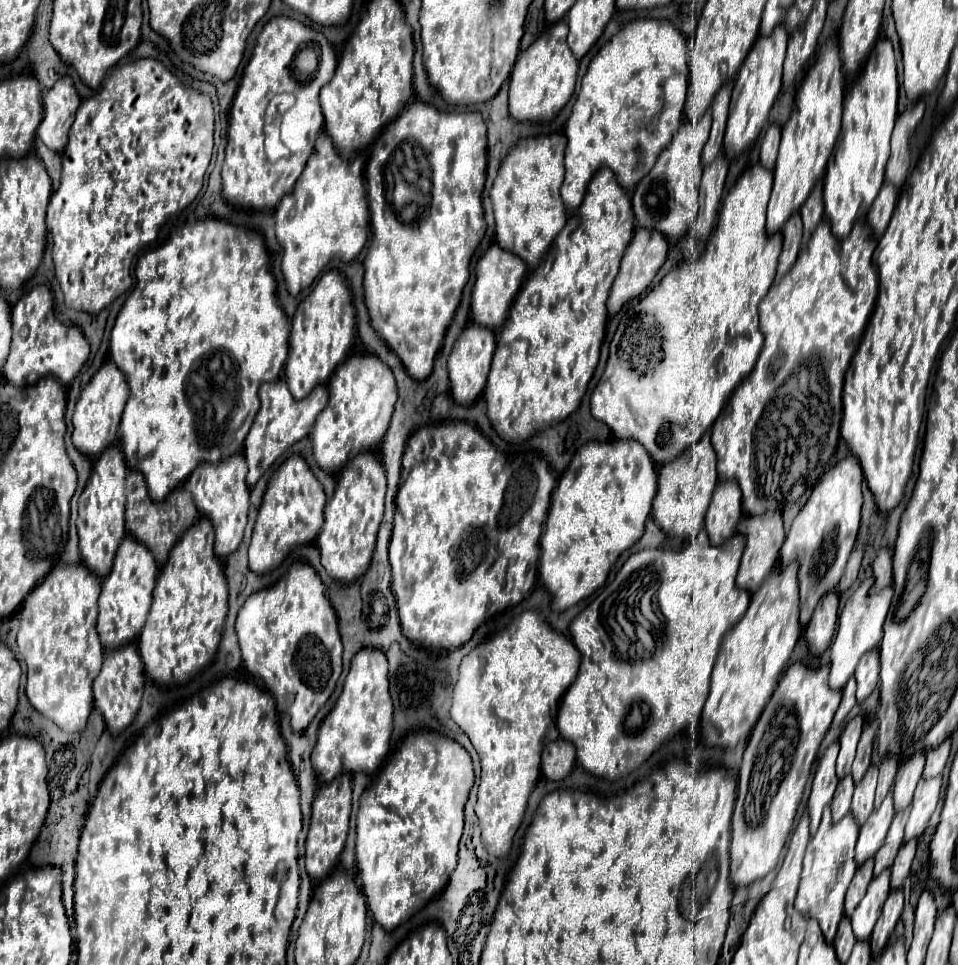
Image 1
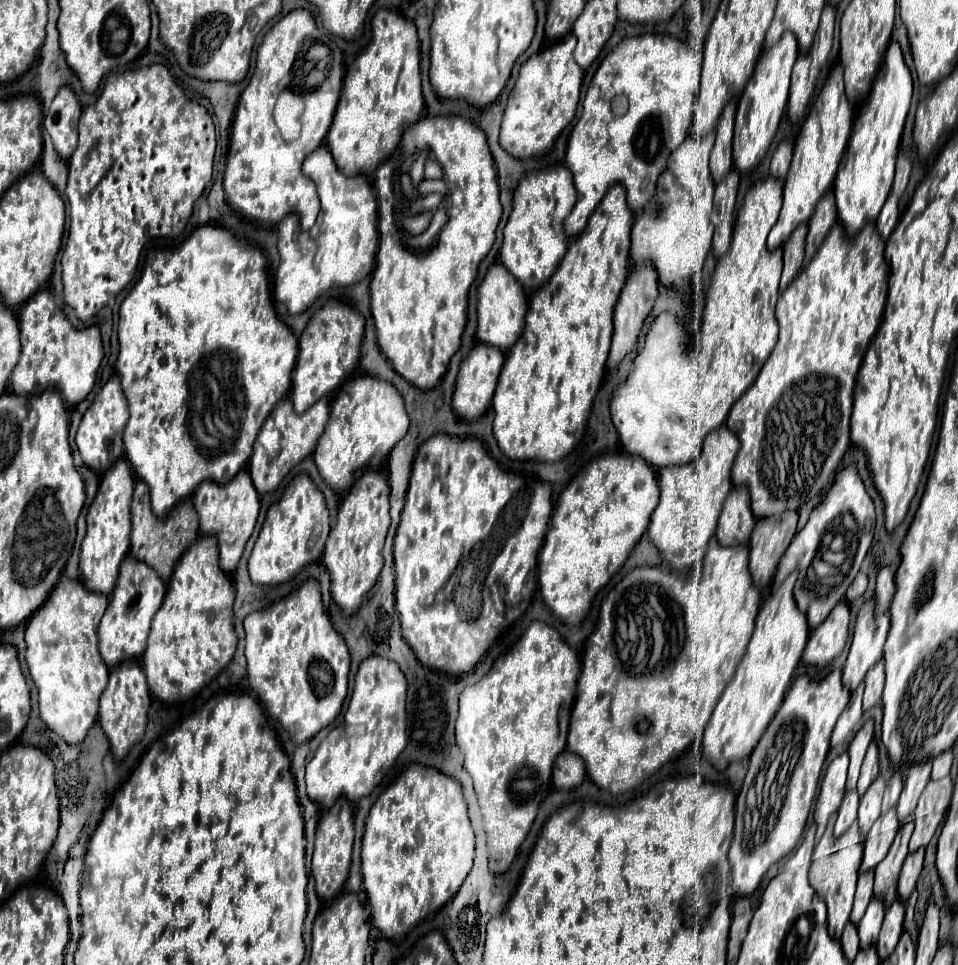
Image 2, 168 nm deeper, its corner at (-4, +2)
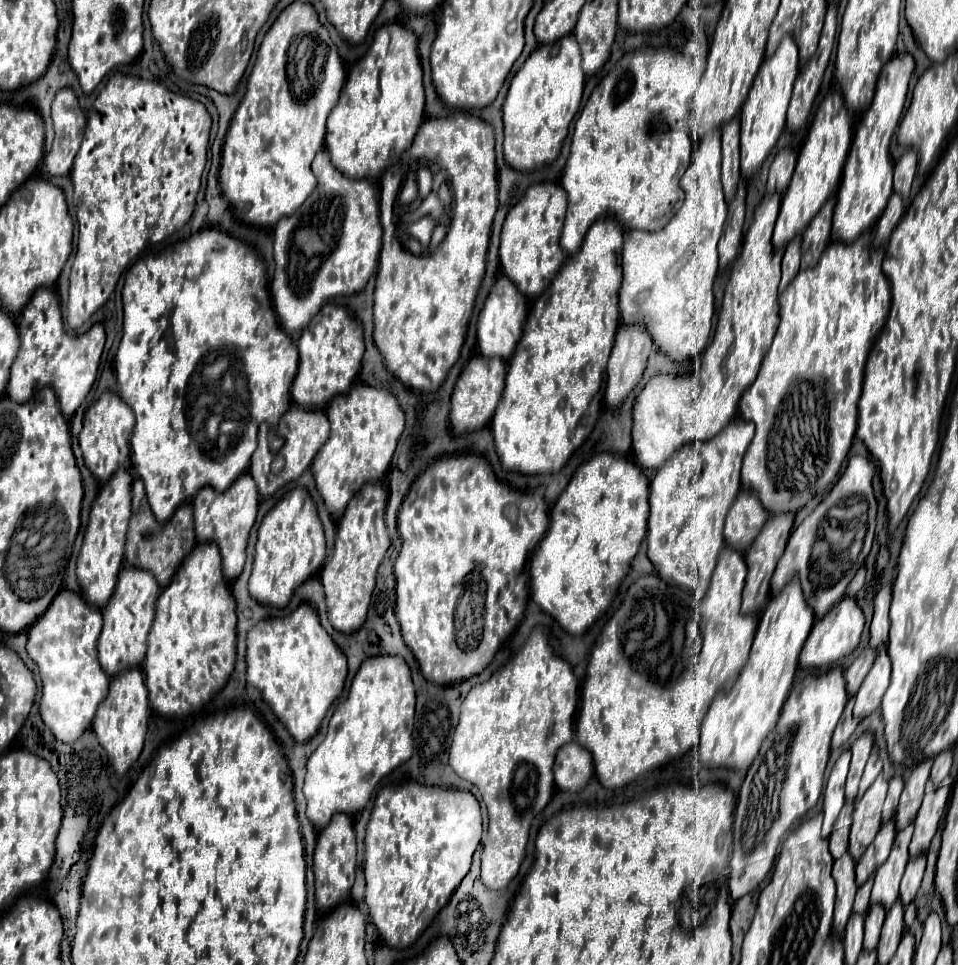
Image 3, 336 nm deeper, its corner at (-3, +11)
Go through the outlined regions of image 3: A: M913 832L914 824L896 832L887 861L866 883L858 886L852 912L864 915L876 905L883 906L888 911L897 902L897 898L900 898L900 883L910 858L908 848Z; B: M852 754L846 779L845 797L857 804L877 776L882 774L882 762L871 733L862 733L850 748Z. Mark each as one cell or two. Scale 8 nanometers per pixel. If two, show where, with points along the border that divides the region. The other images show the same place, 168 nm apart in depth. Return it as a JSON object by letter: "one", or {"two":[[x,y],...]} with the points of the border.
{"A":{"two":[[873,875],[873,883],[869,893],[868,905],[870,907]]},"B":{"two":[[875,745],[870,750],[866,760],[854,799]]}}

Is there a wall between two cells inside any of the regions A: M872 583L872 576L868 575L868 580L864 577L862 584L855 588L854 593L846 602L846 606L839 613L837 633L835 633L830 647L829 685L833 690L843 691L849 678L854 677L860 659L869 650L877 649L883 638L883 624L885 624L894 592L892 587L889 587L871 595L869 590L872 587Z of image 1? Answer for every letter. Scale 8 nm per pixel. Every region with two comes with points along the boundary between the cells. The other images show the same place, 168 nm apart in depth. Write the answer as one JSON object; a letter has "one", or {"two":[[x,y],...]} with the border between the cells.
{"A":"one"}

